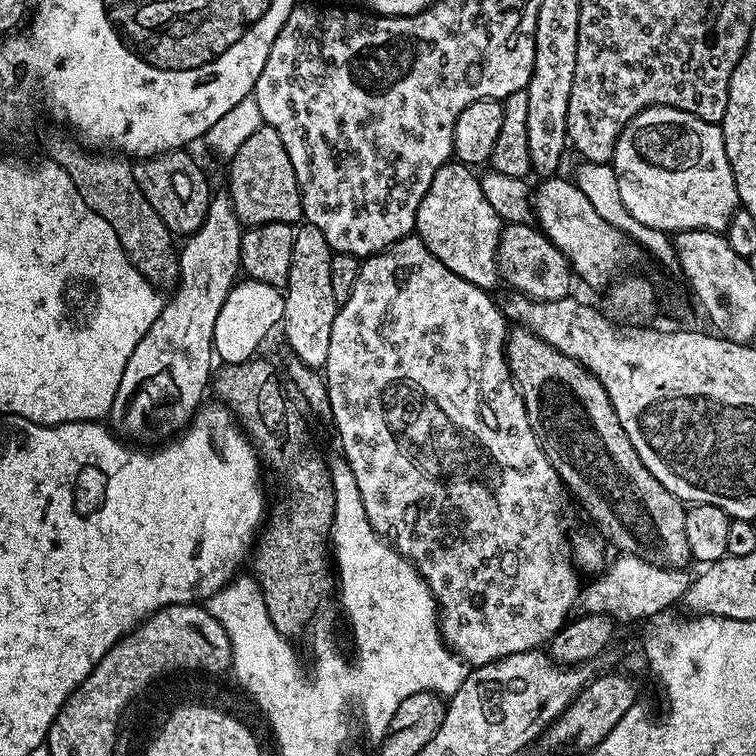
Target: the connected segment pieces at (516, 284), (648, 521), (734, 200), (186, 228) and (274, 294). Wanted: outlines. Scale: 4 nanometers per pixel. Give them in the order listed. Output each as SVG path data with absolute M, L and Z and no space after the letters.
M505 223L500 230L496 267L501 281L508 283L513 292L520 292L534 300L562 300L569 295L574 281L574 273L565 256L560 253L540 231L531 223Z
M516 326L507 333L506 359L512 379L523 395L530 426L554 466L559 483L565 484L584 503L589 518L608 536L607 543L620 548L616 550L621 553L645 559L654 566L683 569L690 560L685 505L646 470L642 458L638 458L634 446L630 446L630 438L626 438L626 430L622 430L602 382L574 358L535 336L529 328Z
M643 108L620 132L610 165L625 209L636 222L655 231L675 234L705 228L708 232L723 233L741 207L734 170L730 158L726 158L723 127L677 108Z
M184 150L174 152L164 152L161 156L150 156L140 158L132 164L132 173L134 174L134 182L138 182L138 186L142 190L142 194L146 194L146 198L150 202L150 206L154 206L154 210L158 210L158 218L162 218L162 222L166 222L166 226L177 237L187 238L196 232L202 226L202 222L209 219L208 212L208 180L204 177L202 169L196 165L196 160Z
M247 278L237 281L214 322L212 345L215 357L224 364L244 364L253 359L270 330L283 321L284 297L281 289L272 287L269 283Z

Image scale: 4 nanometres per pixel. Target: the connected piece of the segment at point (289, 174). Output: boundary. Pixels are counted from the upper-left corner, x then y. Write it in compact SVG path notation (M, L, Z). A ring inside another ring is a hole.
M261 126L246 138L238 154L230 157L228 168L228 196L232 199L231 211L240 219L241 225L255 226L282 222L295 225L304 215L300 201L300 187L290 166L286 146L278 138L278 130ZM297 219L297 220L296 220Z

